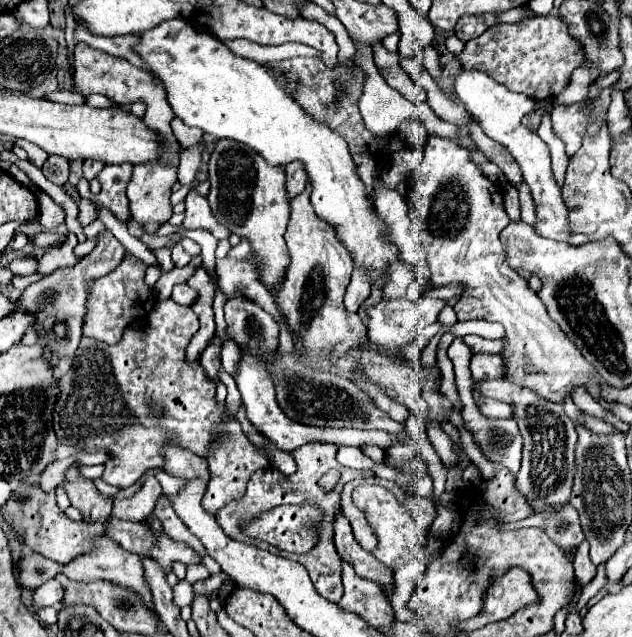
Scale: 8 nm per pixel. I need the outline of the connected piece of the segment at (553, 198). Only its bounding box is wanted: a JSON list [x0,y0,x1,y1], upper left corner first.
[454,67,574,241]

